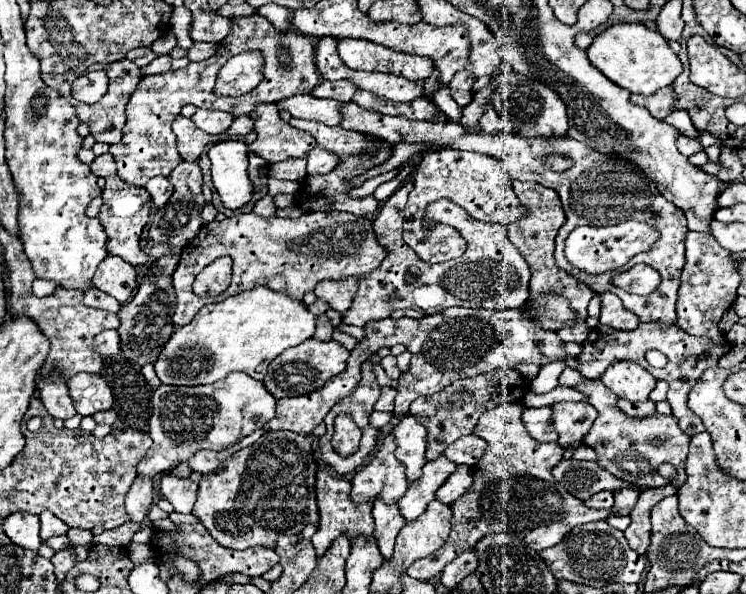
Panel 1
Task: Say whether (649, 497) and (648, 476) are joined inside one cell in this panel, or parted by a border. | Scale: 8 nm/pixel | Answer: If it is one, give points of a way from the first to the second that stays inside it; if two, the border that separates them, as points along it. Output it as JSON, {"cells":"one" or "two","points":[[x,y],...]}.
{"cells":"two","points":[[640,490],[662,487],[668,485],[669,481]]}

